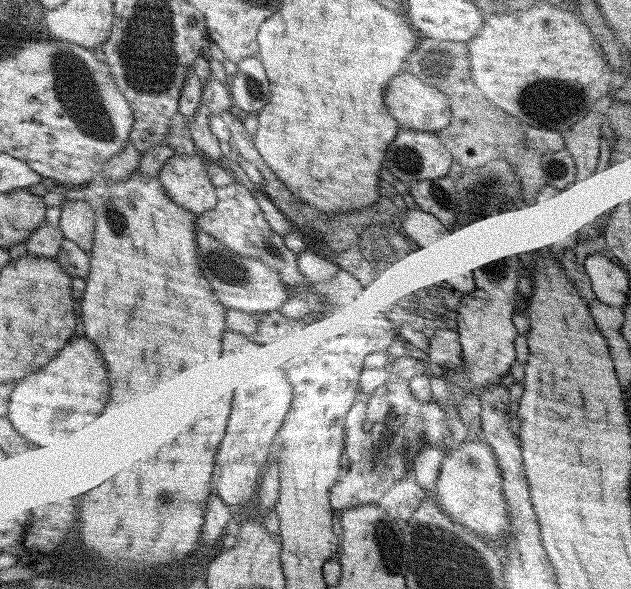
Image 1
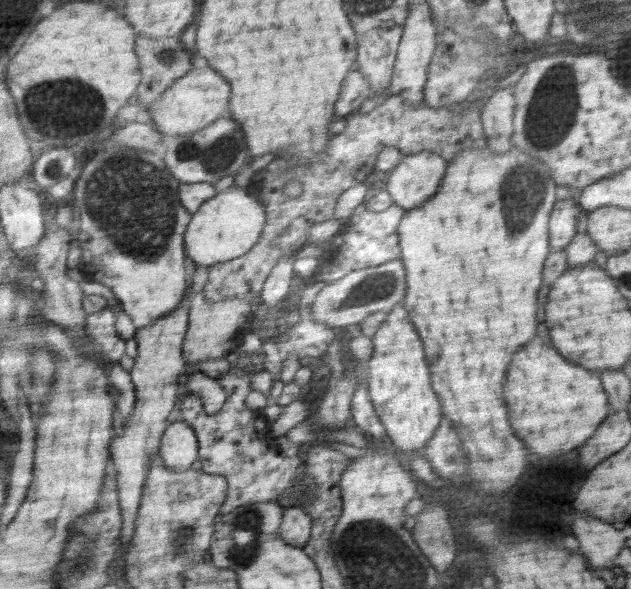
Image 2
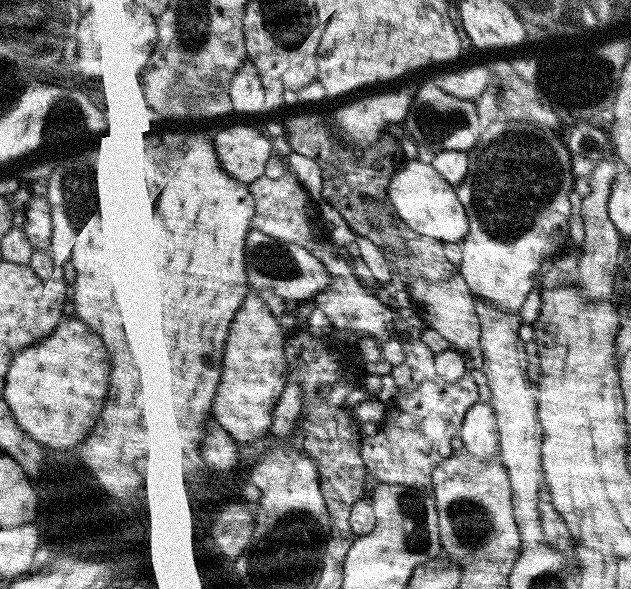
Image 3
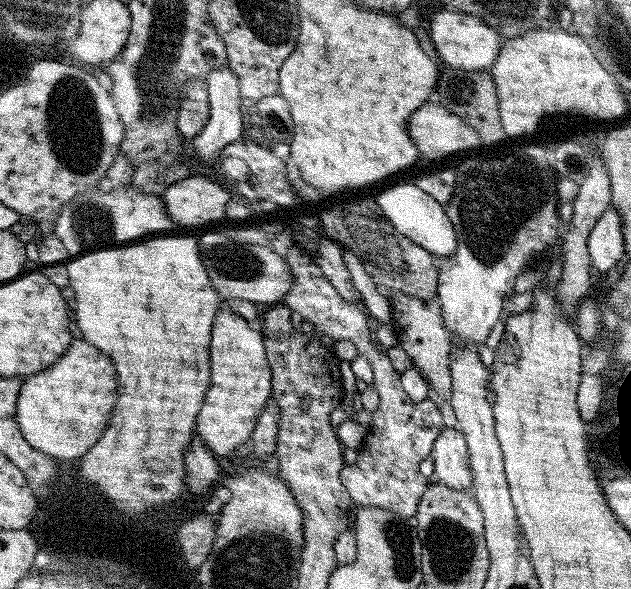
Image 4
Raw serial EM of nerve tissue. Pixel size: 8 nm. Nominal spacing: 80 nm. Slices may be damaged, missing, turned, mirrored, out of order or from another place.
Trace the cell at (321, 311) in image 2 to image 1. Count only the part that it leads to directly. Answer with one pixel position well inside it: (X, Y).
(243, 284)

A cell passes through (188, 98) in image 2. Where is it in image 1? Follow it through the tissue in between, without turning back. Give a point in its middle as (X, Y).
(421, 108)

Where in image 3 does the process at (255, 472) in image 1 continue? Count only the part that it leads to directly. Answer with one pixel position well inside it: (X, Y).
(255, 369)

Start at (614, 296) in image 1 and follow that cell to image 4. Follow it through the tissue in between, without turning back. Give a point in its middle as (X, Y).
(606, 245)

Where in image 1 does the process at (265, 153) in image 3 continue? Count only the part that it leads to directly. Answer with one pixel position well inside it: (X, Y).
(185, 178)

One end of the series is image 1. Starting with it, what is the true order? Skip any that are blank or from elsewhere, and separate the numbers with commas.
1, 4, 3, 2

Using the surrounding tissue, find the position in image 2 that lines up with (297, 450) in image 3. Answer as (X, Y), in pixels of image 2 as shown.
(364, 469)

